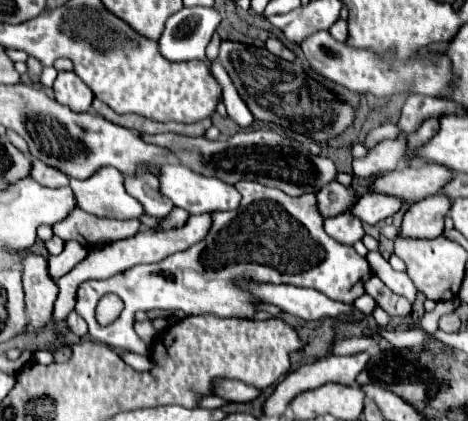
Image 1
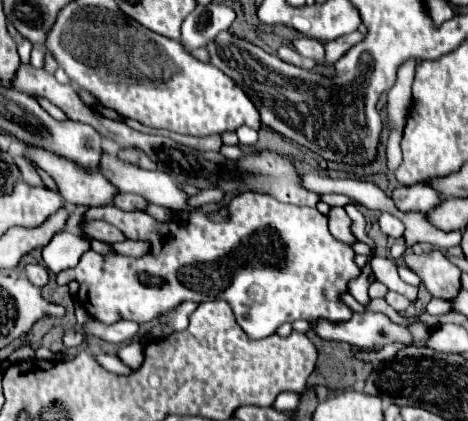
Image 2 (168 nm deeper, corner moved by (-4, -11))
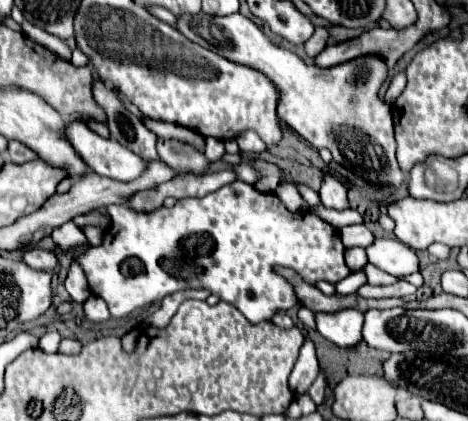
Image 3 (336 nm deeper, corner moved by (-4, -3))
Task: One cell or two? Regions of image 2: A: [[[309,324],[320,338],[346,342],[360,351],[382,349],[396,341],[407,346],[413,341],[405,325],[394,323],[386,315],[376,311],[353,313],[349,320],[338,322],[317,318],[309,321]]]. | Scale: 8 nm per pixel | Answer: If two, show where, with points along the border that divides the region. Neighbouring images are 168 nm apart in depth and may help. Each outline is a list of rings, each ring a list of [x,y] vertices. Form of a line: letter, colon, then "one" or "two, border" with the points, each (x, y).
A: one

